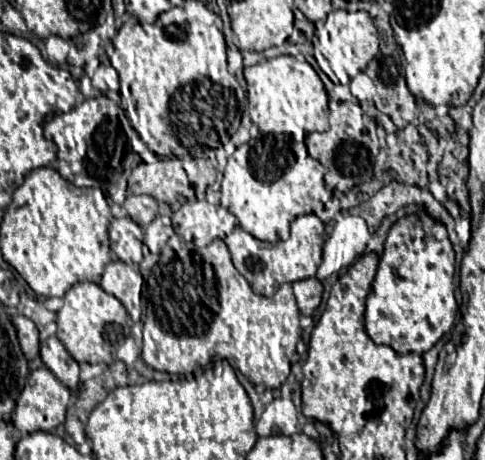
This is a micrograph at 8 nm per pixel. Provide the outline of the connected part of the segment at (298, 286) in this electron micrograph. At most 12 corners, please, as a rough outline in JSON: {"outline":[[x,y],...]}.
{"outline":[[315,277],[295,281],[301,315],[313,315],[321,303],[323,285]]}

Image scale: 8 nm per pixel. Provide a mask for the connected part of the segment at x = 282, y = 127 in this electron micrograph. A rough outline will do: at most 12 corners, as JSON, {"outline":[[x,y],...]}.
{"outline":[[303,57],[245,67],[251,121],[305,141],[328,130],[325,85]]}

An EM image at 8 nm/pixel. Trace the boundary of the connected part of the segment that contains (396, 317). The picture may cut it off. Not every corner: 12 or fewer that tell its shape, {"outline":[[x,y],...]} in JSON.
{"outline":[[425,209],[397,219],[365,329],[429,351],[457,315],[455,251]]}

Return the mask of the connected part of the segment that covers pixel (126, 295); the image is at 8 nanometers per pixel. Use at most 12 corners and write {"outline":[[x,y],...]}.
{"outline":[[117,259],[105,267],[101,287],[141,319],[143,277]]}

